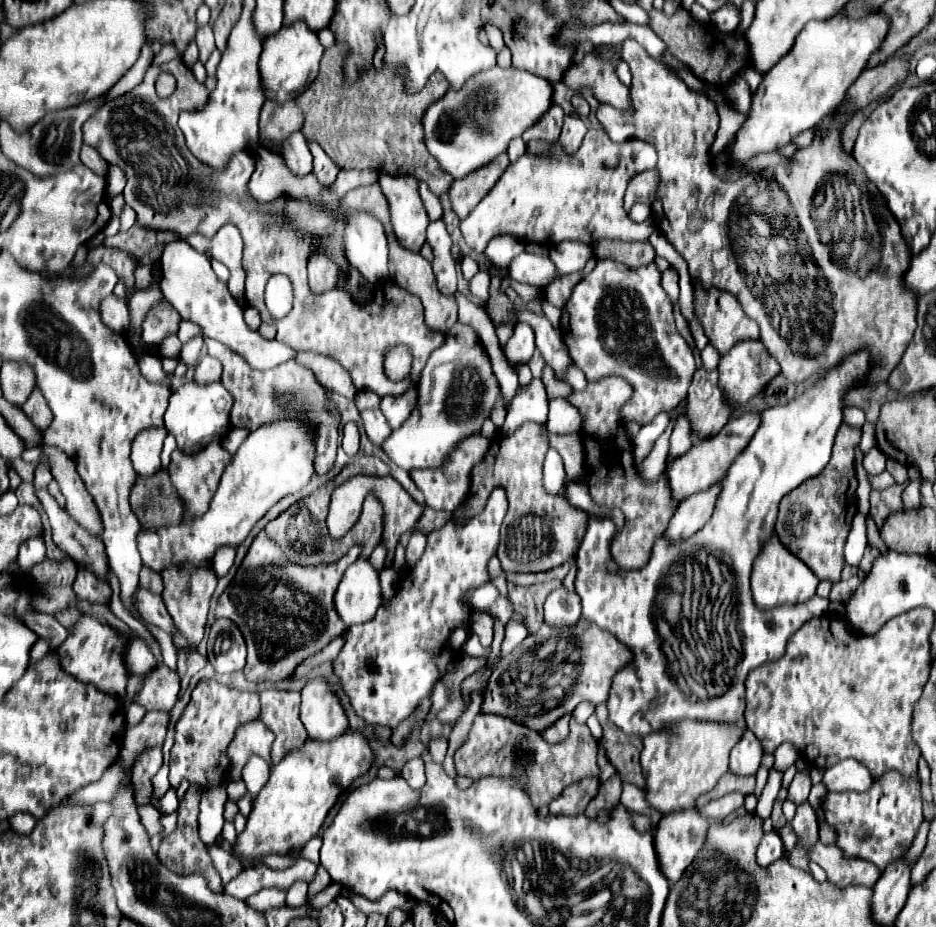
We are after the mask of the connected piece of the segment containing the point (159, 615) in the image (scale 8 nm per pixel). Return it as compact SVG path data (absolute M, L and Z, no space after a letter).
M140 589L138 593L138 613L144 621L148 621L150 625L156 625L160 629L164 629L166 633L174 633L176 635L176 625L162 601L160 595L148 593L148 589Z

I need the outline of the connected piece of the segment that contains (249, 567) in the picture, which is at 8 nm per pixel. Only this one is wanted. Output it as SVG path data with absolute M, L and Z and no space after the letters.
M264 531L252 541L236 579L220 595L220 605L216 609L216 615L232 619L244 633L248 645L244 677L248 681L276 683L286 679L298 663L320 651L346 629L334 613L332 595L344 571L358 555L360 547L352 547L334 563L300 567L294 563L280 563L280 551Z

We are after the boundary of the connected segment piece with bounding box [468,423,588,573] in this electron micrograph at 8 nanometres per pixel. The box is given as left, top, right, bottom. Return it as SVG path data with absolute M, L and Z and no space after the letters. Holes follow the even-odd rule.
M528 423L522 425L522 429L516 429L516 433L510 435L498 435L482 459L480 465L472 469L472 489L468 495L468 507L470 513L482 513L486 507L486 499L494 485L500 485L508 493L508 515L502 525L500 535L500 547L498 547L498 559L504 561L504 571L514 573L536 573L536 571L548 571L554 569L566 561L572 561L576 551L580 549L580 541L584 537L584 529L588 525L588 513L572 507L564 495L548 495L542 485L542 453L547 450L548 440L542 425ZM548 497L554 499L550 511L546 515L538 513L538 499Z

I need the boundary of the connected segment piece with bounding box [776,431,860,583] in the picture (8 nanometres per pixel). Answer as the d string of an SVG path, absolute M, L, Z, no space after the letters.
M844 431L844 433L854 433L854 435L838 435L838 437L848 437L848 447L838 445L830 463L816 475L798 485L794 491L790 491L782 501L780 501L780 511L778 511L778 523L776 523L776 535L780 543L794 553L798 559L802 559L818 579L830 579L832 583L840 581L840 571L844 567L844 543L850 531L852 517L856 515L856 473L854 473L854 447L860 443L860 433L858 431Z

